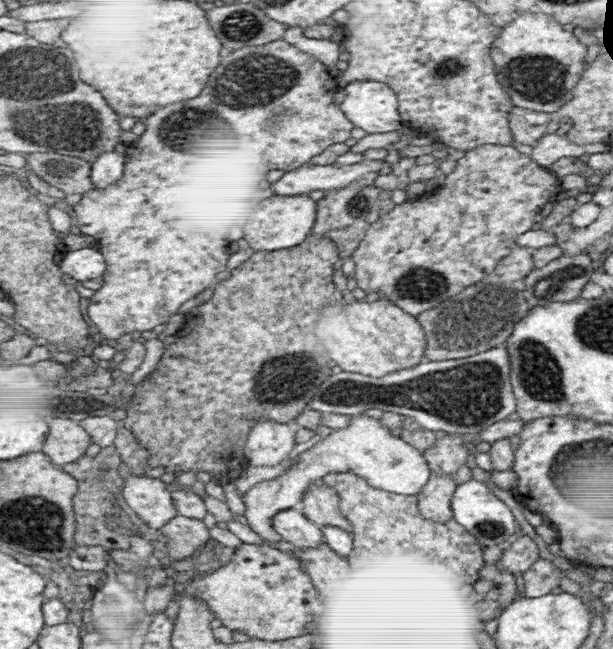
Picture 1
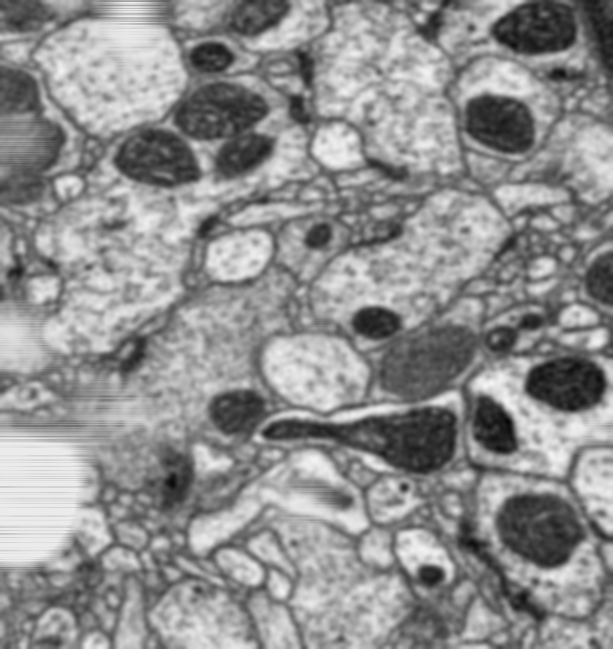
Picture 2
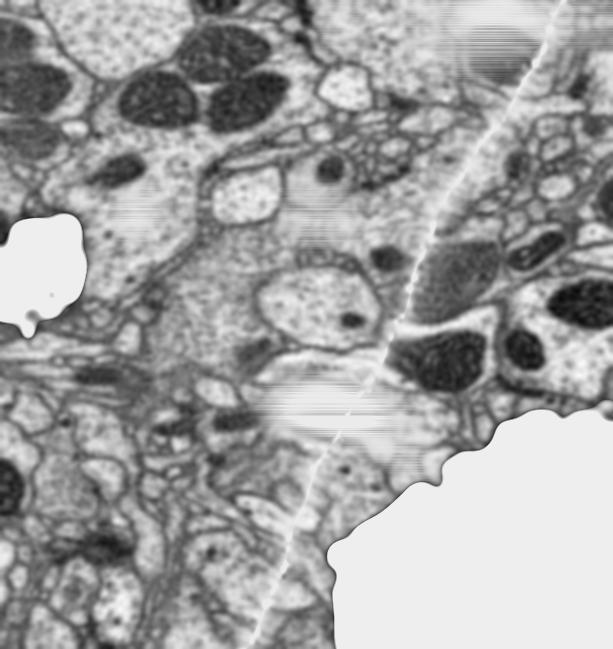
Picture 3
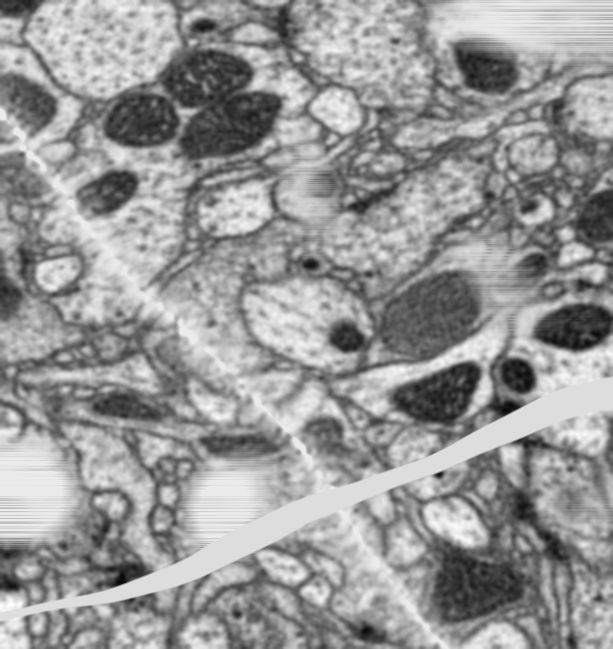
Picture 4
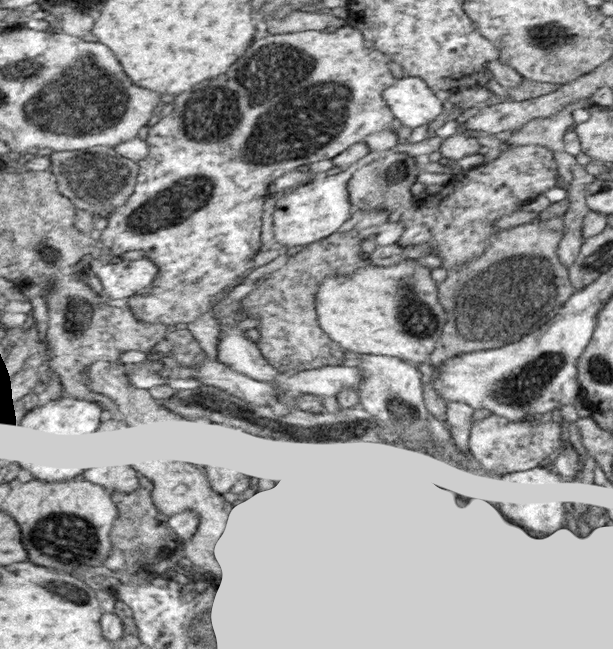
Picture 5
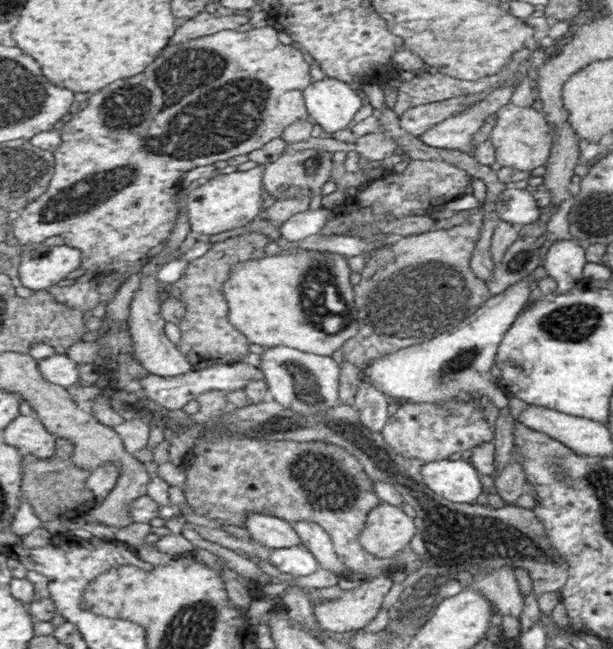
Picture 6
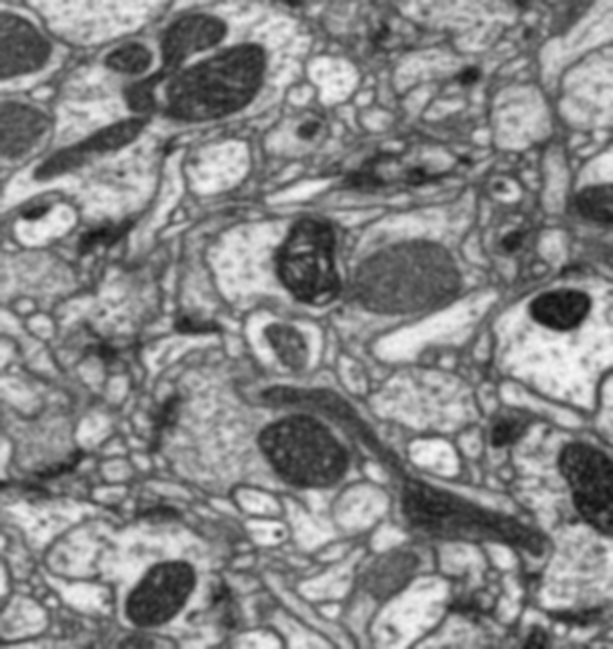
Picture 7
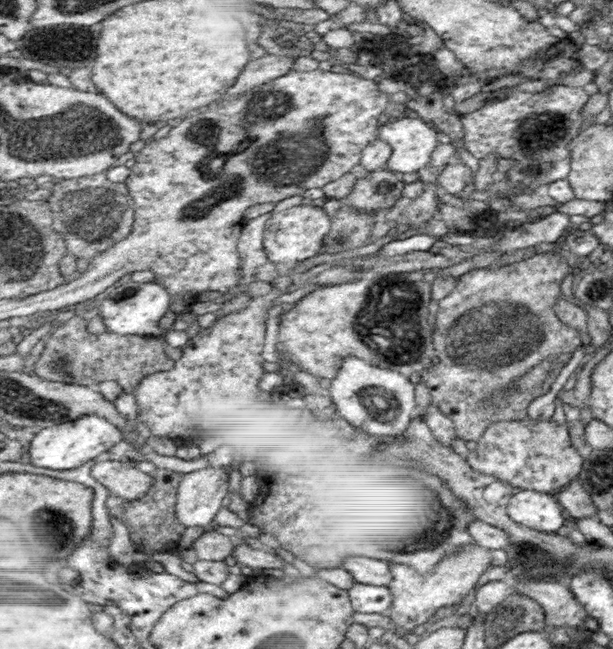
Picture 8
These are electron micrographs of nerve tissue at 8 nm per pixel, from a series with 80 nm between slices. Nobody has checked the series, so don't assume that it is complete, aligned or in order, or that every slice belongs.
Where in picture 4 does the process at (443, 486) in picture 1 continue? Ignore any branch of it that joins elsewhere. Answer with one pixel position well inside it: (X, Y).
(404, 547)

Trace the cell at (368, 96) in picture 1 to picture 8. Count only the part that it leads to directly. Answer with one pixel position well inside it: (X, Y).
(412, 143)

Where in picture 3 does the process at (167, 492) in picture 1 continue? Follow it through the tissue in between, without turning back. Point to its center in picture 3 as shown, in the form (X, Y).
(111, 478)

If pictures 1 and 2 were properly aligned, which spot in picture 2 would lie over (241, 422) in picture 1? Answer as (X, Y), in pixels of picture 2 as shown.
(190, 453)

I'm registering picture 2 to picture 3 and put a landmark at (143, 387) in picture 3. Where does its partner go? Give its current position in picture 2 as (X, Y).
(125, 440)

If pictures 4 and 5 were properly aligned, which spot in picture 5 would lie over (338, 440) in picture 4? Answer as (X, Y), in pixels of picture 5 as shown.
(421, 432)

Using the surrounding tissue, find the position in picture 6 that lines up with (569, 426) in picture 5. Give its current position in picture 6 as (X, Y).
(484, 416)

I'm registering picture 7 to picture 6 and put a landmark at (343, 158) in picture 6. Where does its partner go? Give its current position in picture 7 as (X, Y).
(341, 130)

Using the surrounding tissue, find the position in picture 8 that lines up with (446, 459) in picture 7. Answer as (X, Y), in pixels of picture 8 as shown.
(548, 512)

